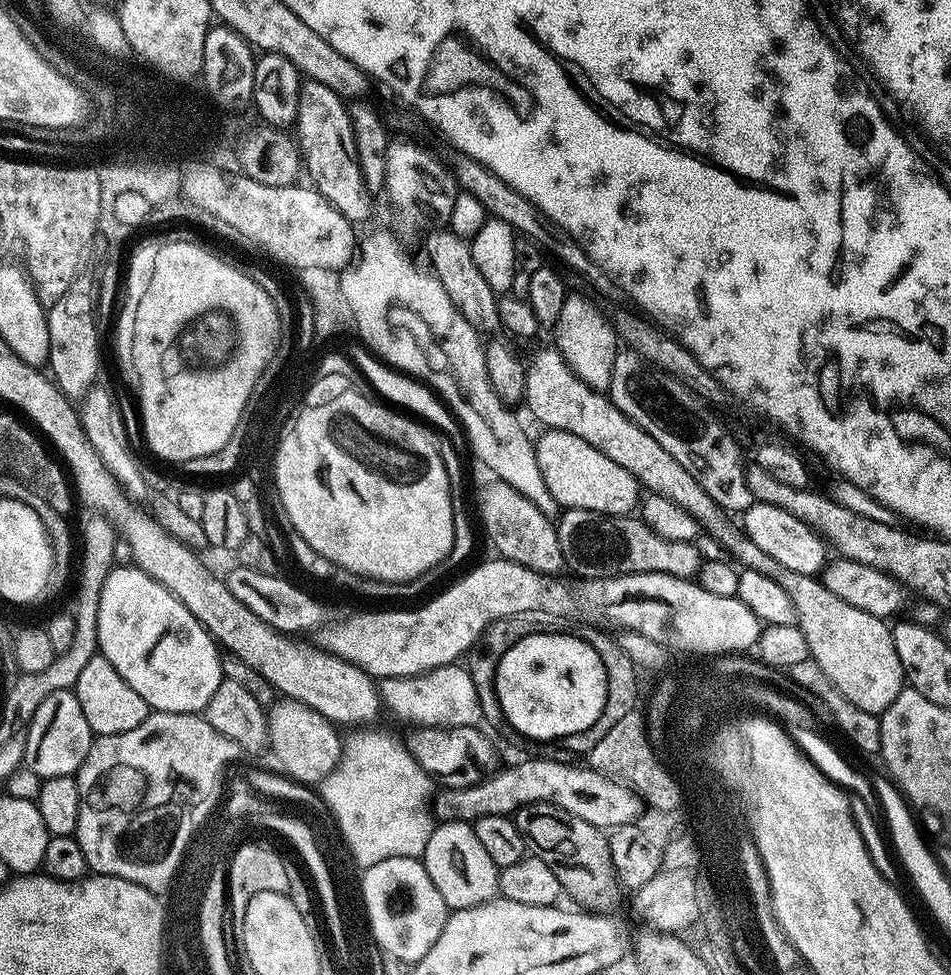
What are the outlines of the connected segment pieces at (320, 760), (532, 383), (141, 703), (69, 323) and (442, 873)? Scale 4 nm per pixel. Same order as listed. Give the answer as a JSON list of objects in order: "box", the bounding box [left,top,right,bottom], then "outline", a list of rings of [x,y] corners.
[{"box":[268,699,342,786],"outline":[[[277,699],[275,708],[269,707],[268,742],[278,764],[291,769],[292,778],[310,782],[313,786],[323,785],[340,767],[342,743],[337,725],[292,700]]]},{"box":[523,347,906,714],"outline":[[[555,347],[540,348],[533,354],[532,361],[527,361],[524,374],[523,403],[528,404],[533,418],[538,423],[544,424],[540,426],[553,432],[569,432],[586,442],[590,442],[590,446],[594,446],[594,450],[602,450],[602,454],[606,454],[606,458],[610,458],[610,462],[618,462],[618,466],[630,470],[649,493],[666,496],[692,512],[693,515],[700,517],[707,531],[718,543],[728,548],[744,568],[758,570],[762,574],[779,580],[793,594],[793,599],[796,602],[798,627],[806,638],[811,659],[816,661],[822,674],[826,674],[826,678],[830,678],[830,682],[834,682],[834,686],[838,686],[840,693],[850,702],[854,702],[854,706],[858,706],[860,712],[879,714],[887,710],[890,702],[894,702],[894,698],[898,698],[898,694],[906,686],[906,681],[902,662],[898,662],[898,652],[894,650],[891,627],[881,617],[866,614],[866,610],[858,610],[854,606],[850,606],[850,602],[842,602],[842,598],[838,598],[838,594],[830,594],[830,590],[826,590],[824,583],[816,576],[803,576],[781,568],[778,562],[774,562],[774,558],[770,558],[770,554],[766,554],[766,550],[754,546],[752,539],[745,536],[743,531],[736,529],[735,532],[731,522],[728,521],[731,519],[723,508],[716,507],[710,494],[706,494],[702,490],[702,486],[698,482],[694,482],[694,478],[690,478],[690,474],[686,474],[686,470],[682,470],[682,466],[678,466],[678,462],[674,462],[674,458],[670,458],[670,454],[666,454],[666,450],[662,450],[662,446],[658,446],[656,439],[649,432],[644,431],[637,421],[624,416],[622,410],[618,410],[618,406],[613,404],[603,391],[590,387],[574,370],[570,370],[570,366]]]},{"box":[74,655,150,736],"outline":[[[89,655],[84,661],[81,673],[78,674],[74,691],[78,698],[78,706],[82,706],[82,714],[86,714],[86,722],[90,722],[90,730],[96,736],[110,734],[126,734],[126,730],[134,730],[134,726],[142,726],[150,715],[148,703],[114,670],[112,663],[105,656]]]},{"box":[46,274,100,398],"outline":[[[87,274],[76,276],[70,290],[66,290],[66,294],[62,294],[62,298],[55,300],[47,309],[50,352],[46,368],[56,387],[69,398],[80,398],[80,390],[97,383],[96,375],[100,372],[100,336],[96,333],[98,317],[95,310],[94,280]]]},{"box":[422,822,500,909],"outline":[[[444,822],[436,827],[429,831],[422,863],[426,874],[430,874],[430,882],[434,882],[438,894],[442,894],[449,909],[474,908],[497,899],[500,869],[496,867],[494,858],[486,854],[482,842],[478,842],[475,827],[471,823],[451,822]]]}]

